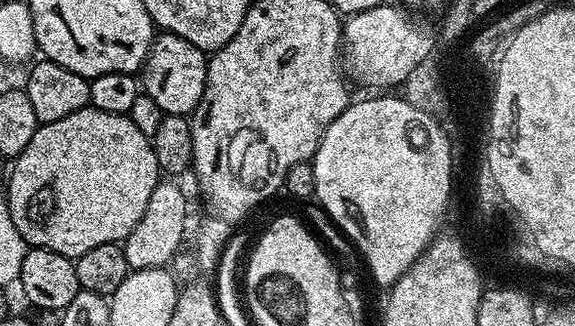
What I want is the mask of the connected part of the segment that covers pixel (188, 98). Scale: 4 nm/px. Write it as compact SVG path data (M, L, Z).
M167 32L157 33L142 67L143 93L148 94L150 100L154 100L154 104L158 104L158 108L162 108L165 114L191 115L202 100L202 92L206 88L208 60L209 55L194 48L190 40L182 40L182 36Z

